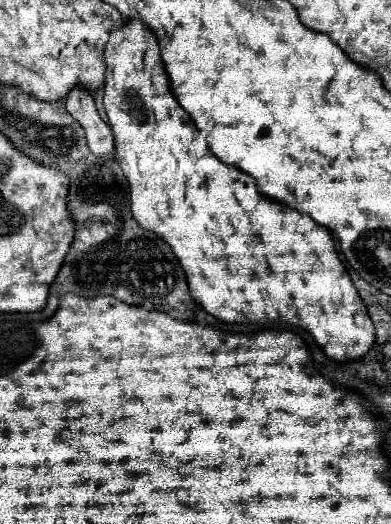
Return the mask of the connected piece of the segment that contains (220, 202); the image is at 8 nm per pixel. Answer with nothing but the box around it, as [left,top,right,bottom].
[105,21,375,361]

